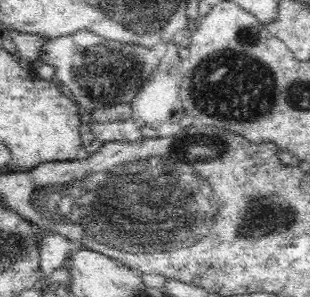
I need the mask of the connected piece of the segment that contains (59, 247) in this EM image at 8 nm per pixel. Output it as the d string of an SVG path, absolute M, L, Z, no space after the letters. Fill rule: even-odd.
M38 227L38 232L42 234L42 239L38 243L40 250L39 271L50 278L56 269L62 269L68 255L74 251L75 244L71 243L63 235L52 233L47 229Z

